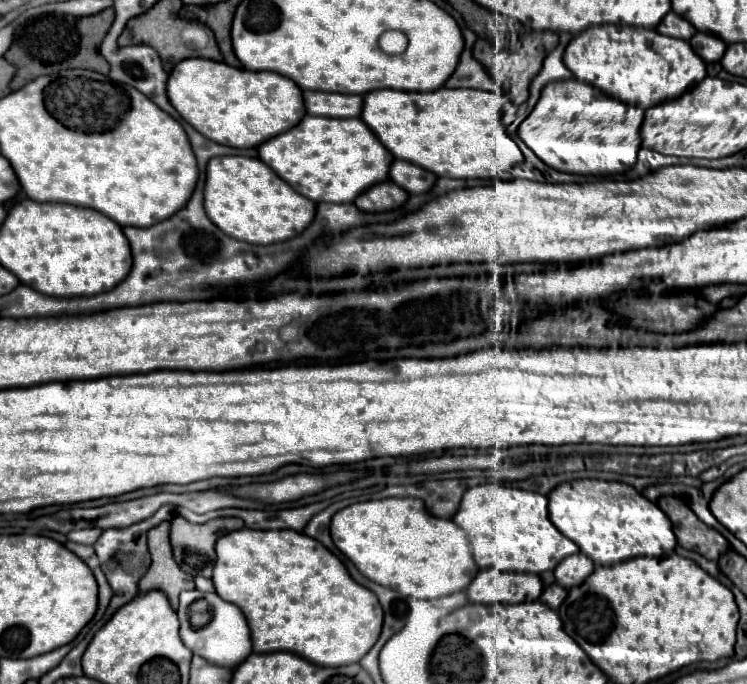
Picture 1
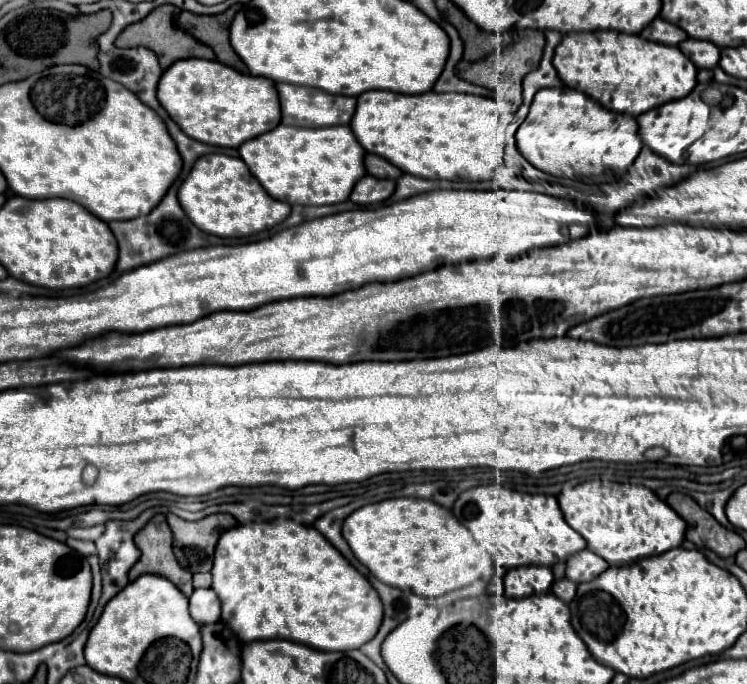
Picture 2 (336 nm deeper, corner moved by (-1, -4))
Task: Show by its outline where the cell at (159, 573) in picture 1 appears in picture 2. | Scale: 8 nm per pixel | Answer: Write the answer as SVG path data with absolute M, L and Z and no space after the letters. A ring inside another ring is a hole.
M155 515L135 537L135 545L141 551L141 559L135 563L135 567L129 571L129 579L135 581L143 573L151 575L163 575L173 585L179 587L179 591L189 597L193 593L191 585L191 573L181 569L175 561L173 549L173 535L167 525L165 515Z

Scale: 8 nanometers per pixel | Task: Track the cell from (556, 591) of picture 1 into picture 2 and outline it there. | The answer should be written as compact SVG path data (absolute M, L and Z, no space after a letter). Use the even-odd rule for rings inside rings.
M567 579L555 581L555 583L553 583L553 587L551 587L551 591L553 591L561 601L565 601L565 603L569 603L569 601L573 599L575 589L577 589L577 585L575 585L573 581L567 581Z

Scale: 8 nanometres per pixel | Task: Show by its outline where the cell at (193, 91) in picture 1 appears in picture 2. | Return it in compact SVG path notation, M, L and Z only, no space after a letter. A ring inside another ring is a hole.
M181 59L173 63L159 81L157 97L183 133L215 147L239 147L281 123L275 83L267 77L243 75L219 61Z

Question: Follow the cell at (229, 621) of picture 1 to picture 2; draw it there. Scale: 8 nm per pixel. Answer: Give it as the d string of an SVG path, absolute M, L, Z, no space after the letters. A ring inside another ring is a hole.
M195 589L189 599L189 611L197 625L219 621L219 597L213 589Z

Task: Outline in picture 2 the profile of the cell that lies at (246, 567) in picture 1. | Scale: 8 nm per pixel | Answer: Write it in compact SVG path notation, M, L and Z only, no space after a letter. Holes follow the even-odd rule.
M291 519L227 529L215 547L211 575L211 587L221 599L221 619L243 643L289 639L319 651L347 651L371 641L383 623L383 605L371 583L315 527Z

